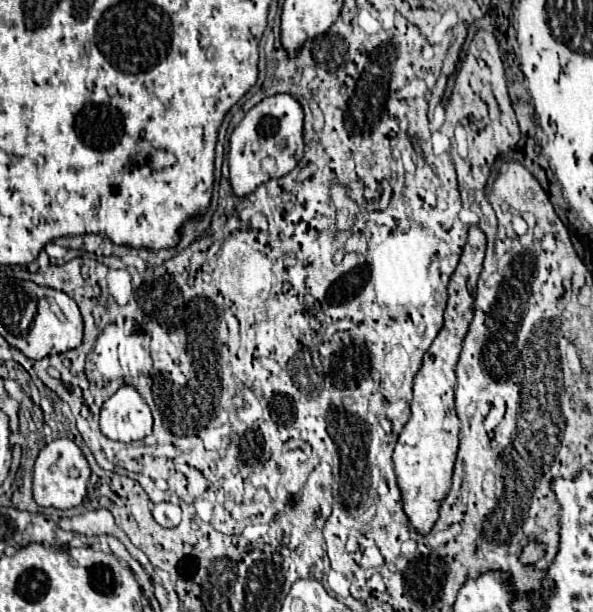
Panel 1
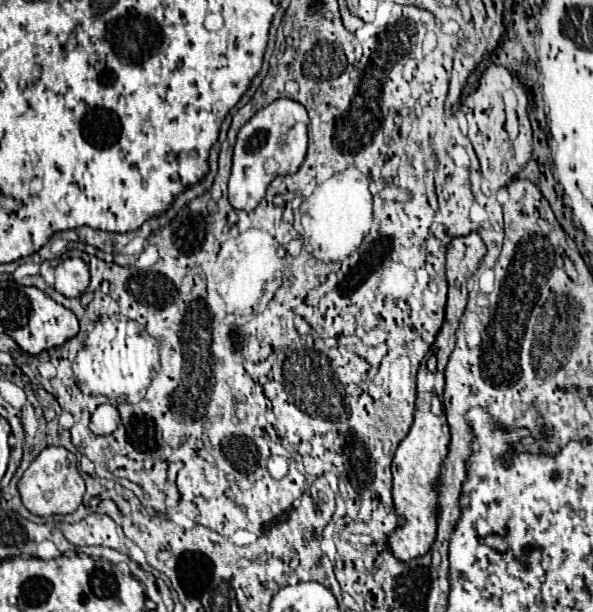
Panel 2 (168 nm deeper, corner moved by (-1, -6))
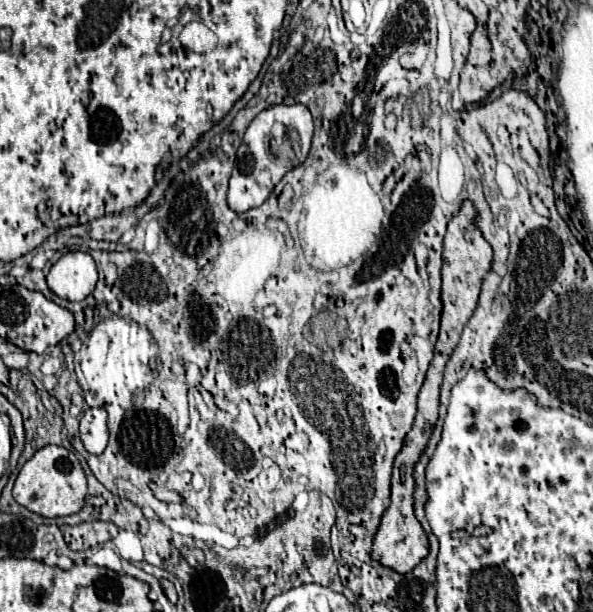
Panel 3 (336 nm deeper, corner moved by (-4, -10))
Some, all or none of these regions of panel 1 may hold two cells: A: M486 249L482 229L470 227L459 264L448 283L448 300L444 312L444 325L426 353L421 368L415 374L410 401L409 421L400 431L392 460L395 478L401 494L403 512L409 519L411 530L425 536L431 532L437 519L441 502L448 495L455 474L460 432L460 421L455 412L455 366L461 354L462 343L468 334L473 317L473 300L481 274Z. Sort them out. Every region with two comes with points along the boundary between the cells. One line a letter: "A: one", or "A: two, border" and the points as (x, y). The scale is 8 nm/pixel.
A: one

